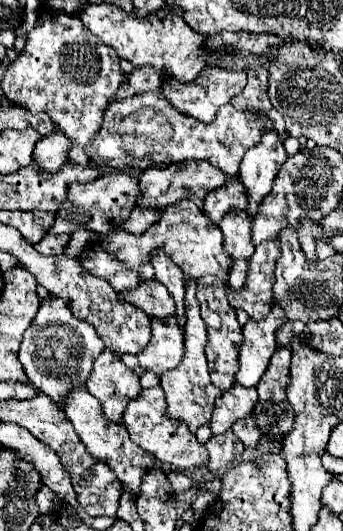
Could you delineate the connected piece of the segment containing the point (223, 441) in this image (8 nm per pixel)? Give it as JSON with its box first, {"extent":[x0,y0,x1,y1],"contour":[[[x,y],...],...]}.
{"extent":[206,431,244,471],"contour":[[[228,431],[222,435],[212,435],[210,441],[206,443],[206,449],[210,453],[208,469],[218,471],[218,469],[230,465],[232,461],[240,459],[240,455],[244,451],[244,443],[232,431]]]}

